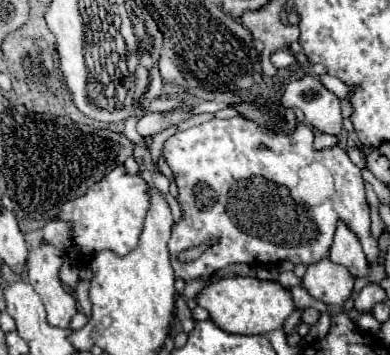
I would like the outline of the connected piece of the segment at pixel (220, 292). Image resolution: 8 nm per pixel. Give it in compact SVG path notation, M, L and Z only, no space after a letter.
M247 276L213 280L195 296L195 300L197 306L209 312L211 322L229 334L265 334L277 330L295 310L287 288L281 288L277 282Z

